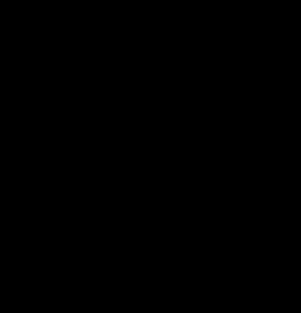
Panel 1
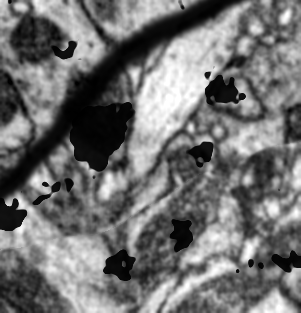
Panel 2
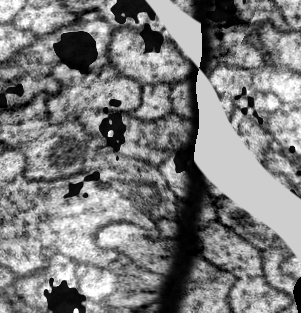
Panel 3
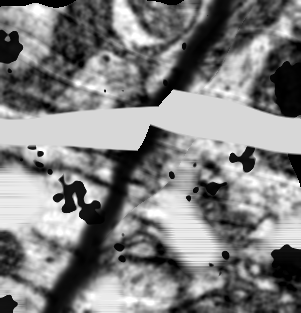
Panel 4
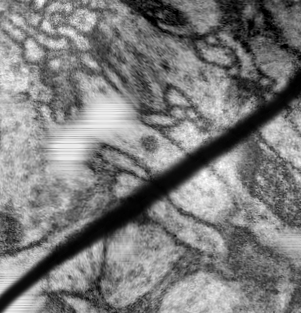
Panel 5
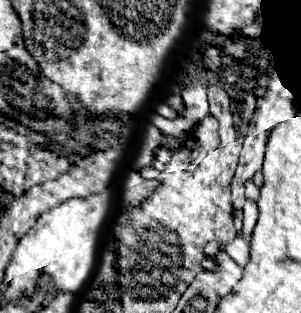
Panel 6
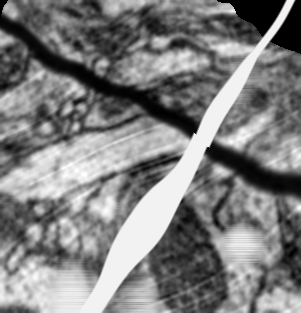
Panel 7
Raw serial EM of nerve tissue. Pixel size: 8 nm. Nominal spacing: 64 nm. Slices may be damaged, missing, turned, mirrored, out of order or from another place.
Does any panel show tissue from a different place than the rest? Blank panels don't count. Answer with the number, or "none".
3

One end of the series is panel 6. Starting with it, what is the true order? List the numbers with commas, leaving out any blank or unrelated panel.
6, 4, 5, 7, 2

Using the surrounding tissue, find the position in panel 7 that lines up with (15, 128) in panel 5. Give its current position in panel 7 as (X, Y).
(37, 283)

